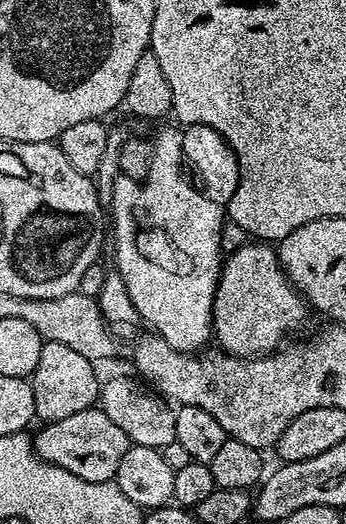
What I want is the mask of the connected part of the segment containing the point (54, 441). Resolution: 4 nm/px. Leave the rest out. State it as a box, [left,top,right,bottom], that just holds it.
[33,406,132,482]

